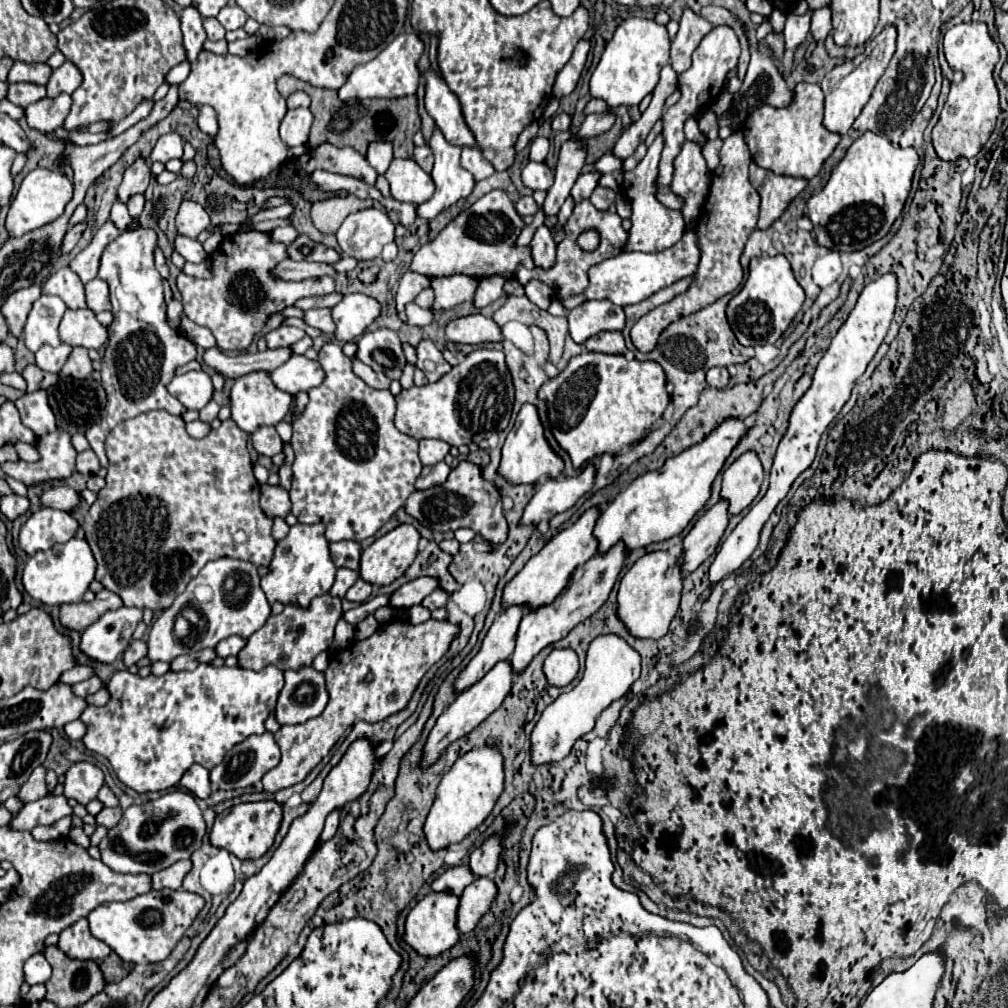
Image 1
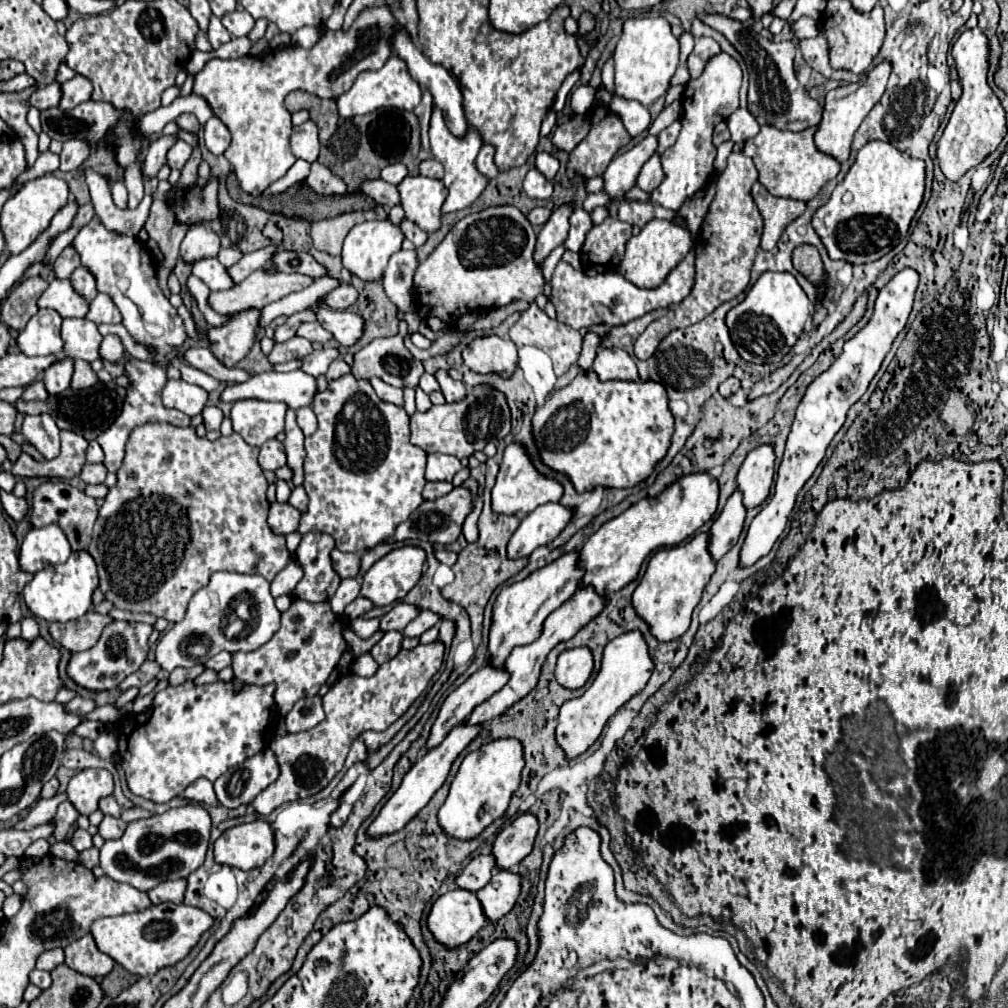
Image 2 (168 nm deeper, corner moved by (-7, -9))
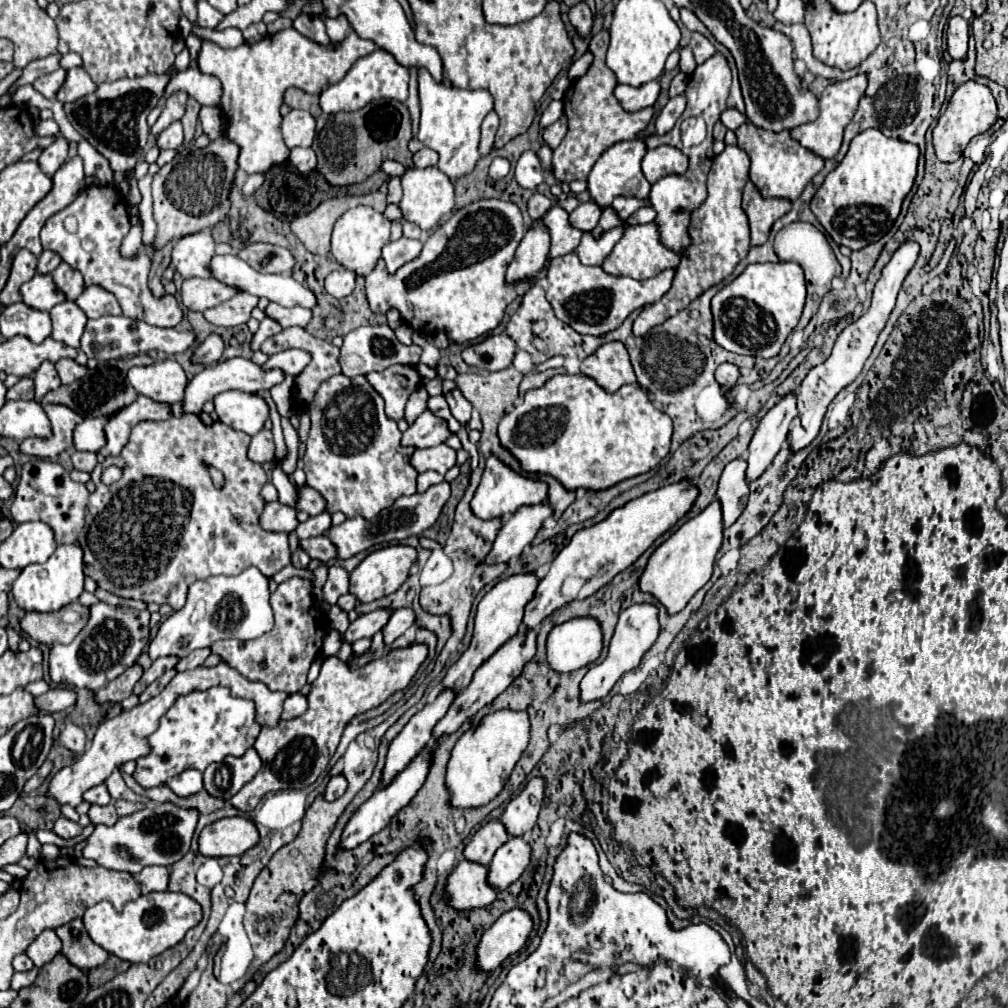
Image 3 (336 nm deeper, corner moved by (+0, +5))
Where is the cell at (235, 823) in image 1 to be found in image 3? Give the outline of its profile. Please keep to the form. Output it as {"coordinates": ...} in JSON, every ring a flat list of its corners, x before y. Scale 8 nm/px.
{"coordinates":[[234,816,206,826,198,838,198,850,204,856,240,856,258,844,258,830,252,820]]}

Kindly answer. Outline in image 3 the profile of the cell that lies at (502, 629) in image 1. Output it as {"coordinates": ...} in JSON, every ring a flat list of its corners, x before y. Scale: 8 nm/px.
{"coordinates":[[452,690,440,692,436,700,424,706,420,712,416,712,416,716,412,716,404,730,392,740,386,754,386,764,382,768,382,788,388,786,412,762,412,758,416,758,424,750,424,746,432,738,432,728,446,714,454,696,456,694]]}

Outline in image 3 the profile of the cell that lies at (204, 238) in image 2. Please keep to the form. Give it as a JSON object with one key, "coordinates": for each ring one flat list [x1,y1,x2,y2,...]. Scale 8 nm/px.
{"coordinates":[[208,230,198,234,184,236,176,240,172,250,172,266,174,270,186,278,212,278,210,260,214,256,214,240]]}

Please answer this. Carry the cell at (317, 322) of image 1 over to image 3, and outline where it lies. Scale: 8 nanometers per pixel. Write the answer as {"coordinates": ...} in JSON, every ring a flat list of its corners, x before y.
{"coordinates":[[270,302,264,310,264,314,272,320,276,320,282,328,290,328,290,326,306,326,312,320,312,312,308,308,284,308,276,302]]}

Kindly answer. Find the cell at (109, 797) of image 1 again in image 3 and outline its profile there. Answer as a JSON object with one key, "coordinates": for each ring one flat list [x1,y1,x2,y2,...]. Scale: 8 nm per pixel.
{"coordinates":[[98,784,98,786,90,788,88,792,84,792,84,800,86,800,86,802,90,802,90,804,106,806,106,804,108,804,112,798,110,798,110,794,108,794,106,786,104,786,104,784]]}

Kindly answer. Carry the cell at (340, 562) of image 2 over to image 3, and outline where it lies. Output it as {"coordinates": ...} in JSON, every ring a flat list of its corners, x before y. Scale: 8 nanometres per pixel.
{"coordinates":[[316,536,316,538,306,538,306,540,298,540,298,546,302,550,306,550,306,554,310,558,316,558,324,564,328,564,330,560,336,558,336,546,326,538,326,536]]}

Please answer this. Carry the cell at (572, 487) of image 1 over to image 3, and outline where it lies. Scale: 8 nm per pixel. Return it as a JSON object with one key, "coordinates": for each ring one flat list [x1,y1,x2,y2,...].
{"coordinates":[[548,504,524,506,516,514,508,518,508,522,500,528,492,550,486,556,486,564,510,562,514,556,520,556,522,550,534,540,542,522,552,516,552,508]]}

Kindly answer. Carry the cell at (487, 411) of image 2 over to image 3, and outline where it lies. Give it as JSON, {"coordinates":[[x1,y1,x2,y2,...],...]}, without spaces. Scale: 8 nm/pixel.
{"coordinates":[[422,412,416,422,404,432,402,444,414,448,430,448,442,444,450,436,450,430,444,420,436,418,432,412]]}

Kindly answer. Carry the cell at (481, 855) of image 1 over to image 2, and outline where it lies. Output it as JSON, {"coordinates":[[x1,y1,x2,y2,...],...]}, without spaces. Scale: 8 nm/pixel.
{"coordinates":[[521,814,517,820,507,824,495,838,491,854,499,870,509,870,519,864,533,848,537,834,537,818,533,814]]}

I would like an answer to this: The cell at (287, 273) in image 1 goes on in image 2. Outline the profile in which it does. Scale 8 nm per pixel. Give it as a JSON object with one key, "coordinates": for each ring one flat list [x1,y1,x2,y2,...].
{"coordinates":[[257,270,231,290,211,292,209,304,219,314,227,316,247,308,263,308,291,292,307,288,309,284,313,284,313,278,307,278,303,274,267,274,263,270]]}

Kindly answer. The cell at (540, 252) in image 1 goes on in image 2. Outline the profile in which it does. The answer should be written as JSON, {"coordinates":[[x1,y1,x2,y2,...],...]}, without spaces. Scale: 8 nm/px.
{"coordinates":[[695,248,679,262,665,278,665,282,657,288,639,288,623,278,619,272,603,272,597,276,585,276,581,270,575,270,567,262,559,262,551,276,551,302,557,310,557,320,571,328,589,328,589,326,605,326,613,328,625,322,631,322,639,316,645,316,651,310,667,308,679,304,685,296,689,296,695,284]]}

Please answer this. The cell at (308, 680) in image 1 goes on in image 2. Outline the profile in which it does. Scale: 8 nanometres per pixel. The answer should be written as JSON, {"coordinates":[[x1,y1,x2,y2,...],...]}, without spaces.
{"coordinates":[[319,694,311,696,311,698,303,698,287,714,287,720,285,720,287,722,287,732,297,734,297,732,303,732,303,730,311,730,319,722,323,722,323,718,325,718,323,698]]}

